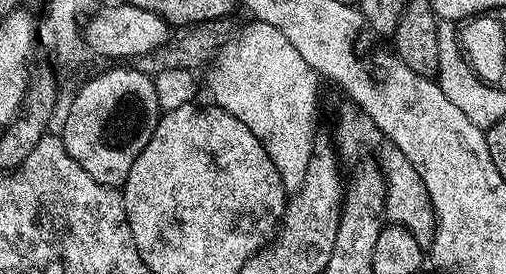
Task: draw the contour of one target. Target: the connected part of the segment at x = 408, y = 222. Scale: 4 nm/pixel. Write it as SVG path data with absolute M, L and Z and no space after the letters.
M345 103L345 106L337 113L335 145L342 158L357 156L360 158L362 156L362 154L360 155L361 145L366 145L369 149L377 149L380 145L383 146L379 168L385 175L384 216L392 224L406 228L420 245L432 246L437 230L437 216L433 210L431 195L427 193L427 187L423 187L423 179L419 179L419 171L415 171L415 167L411 167L411 163L407 159L407 155L403 155L403 151L399 151L391 143L383 144L382 135L374 127L372 119L352 103Z

